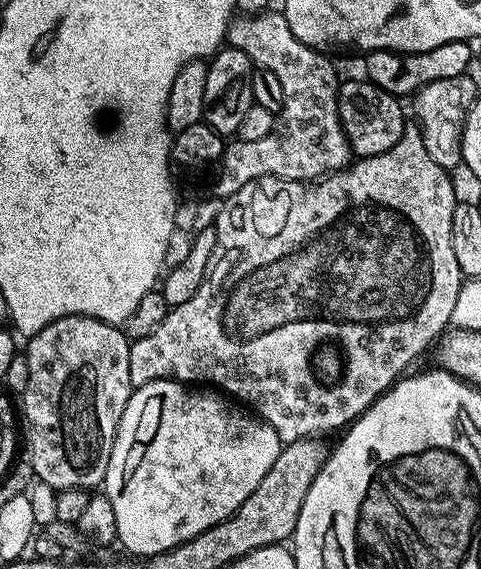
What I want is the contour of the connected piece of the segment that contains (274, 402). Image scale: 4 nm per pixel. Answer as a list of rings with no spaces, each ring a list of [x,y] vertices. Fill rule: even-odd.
[[[406,123],[403,134],[391,150],[358,159],[352,167],[343,168],[332,176],[316,182],[304,180],[284,180],[274,176],[264,176],[247,182],[243,190],[231,194],[222,203],[217,215],[215,250],[203,278],[203,286],[195,290],[195,298],[183,302],[183,306],[170,308],[167,318],[159,322],[158,328],[147,338],[139,338],[129,345],[129,365],[134,388],[141,388],[156,380],[180,380],[197,386],[212,386],[228,394],[234,401],[248,406],[262,420],[267,421],[279,434],[282,445],[296,440],[320,437],[321,432],[344,429],[361,416],[383,393],[397,383],[402,374],[450,327],[455,300],[459,297],[463,277],[455,250],[451,247],[451,218],[459,196],[453,189],[450,173],[439,162],[434,162],[427,146],[423,146],[423,134],[416,123]],[[326,342],[339,346],[343,357],[343,371],[338,380],[320,380],[313,370],[313,353]]]

